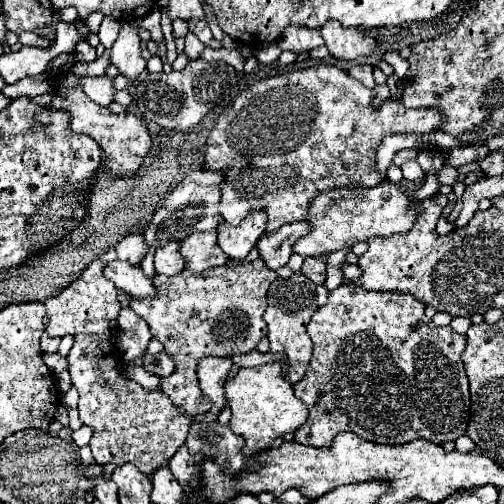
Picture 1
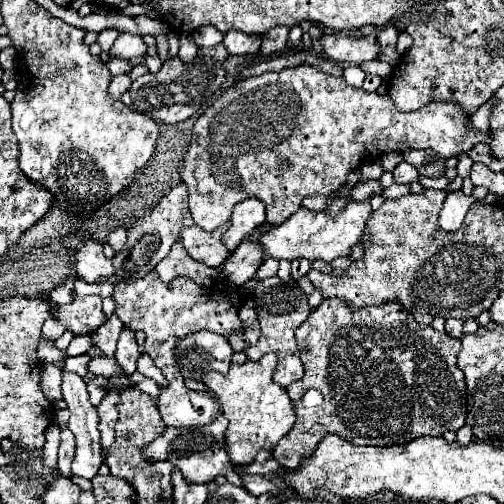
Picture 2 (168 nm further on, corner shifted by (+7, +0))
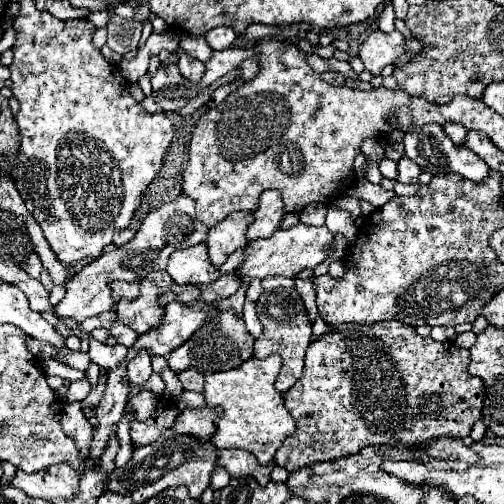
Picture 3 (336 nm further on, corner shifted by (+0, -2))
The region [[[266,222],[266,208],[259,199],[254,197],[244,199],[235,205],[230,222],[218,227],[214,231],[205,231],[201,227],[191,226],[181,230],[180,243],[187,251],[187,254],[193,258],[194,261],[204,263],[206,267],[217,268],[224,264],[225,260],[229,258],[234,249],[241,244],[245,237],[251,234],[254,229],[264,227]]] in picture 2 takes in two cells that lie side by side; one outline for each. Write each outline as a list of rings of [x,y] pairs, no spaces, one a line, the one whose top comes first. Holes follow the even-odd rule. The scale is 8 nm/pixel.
[[[254,197],[244,199],[235,205],[230,227],[221,237],[221,242],[230,254],[237,249],[241,241],[251,234],[254,229],[264,227],[266,208],[259,199]]]
[[[230,222],[211,232],[197,226],[186,227],[181,230],[179,240],[194,261],[204,263],[209,268],[217,268],[224,264],[230,255],[221,242],[222,235],[229,227]]]

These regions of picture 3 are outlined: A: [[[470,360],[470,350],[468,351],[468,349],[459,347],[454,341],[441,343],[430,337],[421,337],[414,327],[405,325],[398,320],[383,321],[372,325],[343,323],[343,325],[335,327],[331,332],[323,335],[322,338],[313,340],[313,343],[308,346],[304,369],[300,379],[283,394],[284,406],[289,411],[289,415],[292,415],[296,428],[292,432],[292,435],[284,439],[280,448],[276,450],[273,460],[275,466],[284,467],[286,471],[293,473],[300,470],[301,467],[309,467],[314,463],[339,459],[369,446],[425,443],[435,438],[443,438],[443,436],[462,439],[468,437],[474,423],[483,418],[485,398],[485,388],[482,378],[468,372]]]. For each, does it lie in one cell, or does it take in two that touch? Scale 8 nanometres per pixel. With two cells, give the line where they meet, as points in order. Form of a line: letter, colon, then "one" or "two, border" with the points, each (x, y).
A: one

